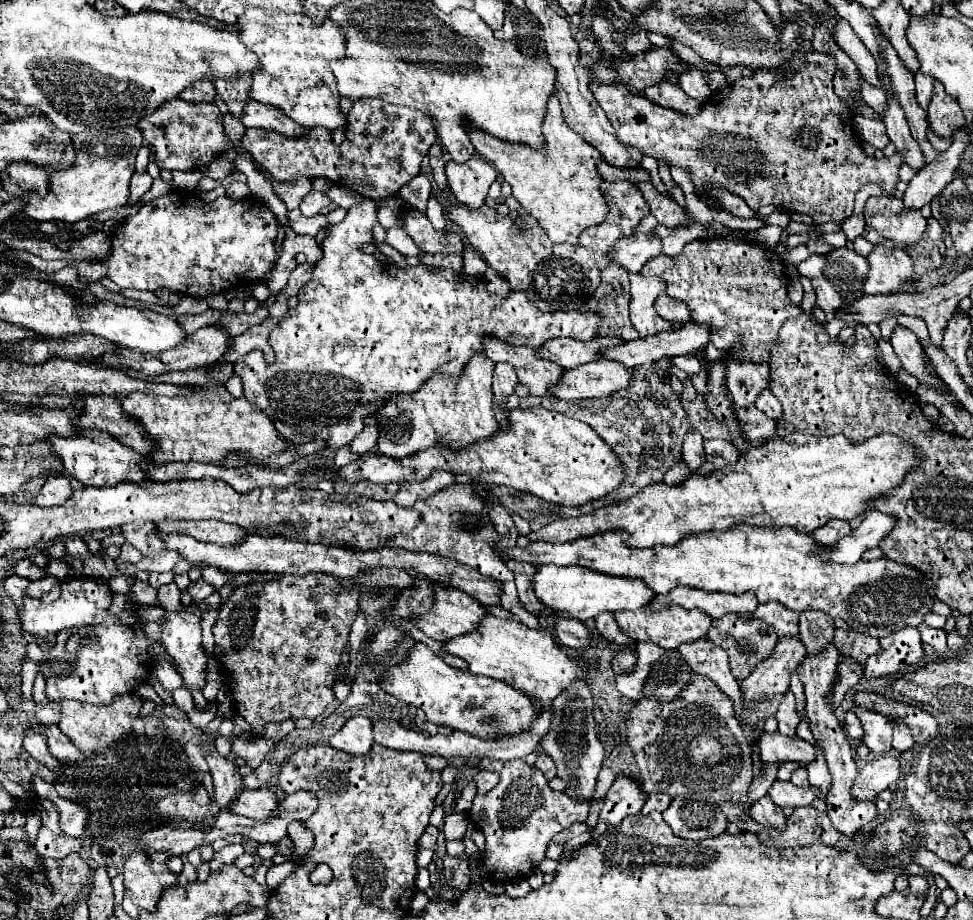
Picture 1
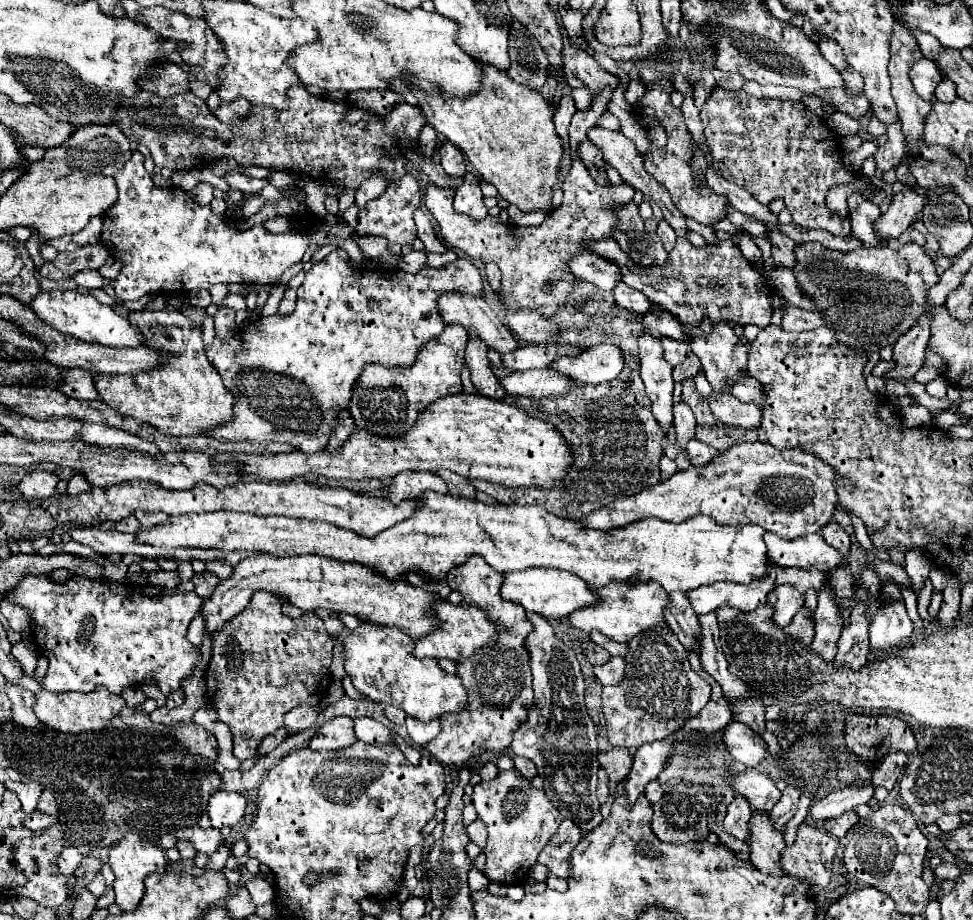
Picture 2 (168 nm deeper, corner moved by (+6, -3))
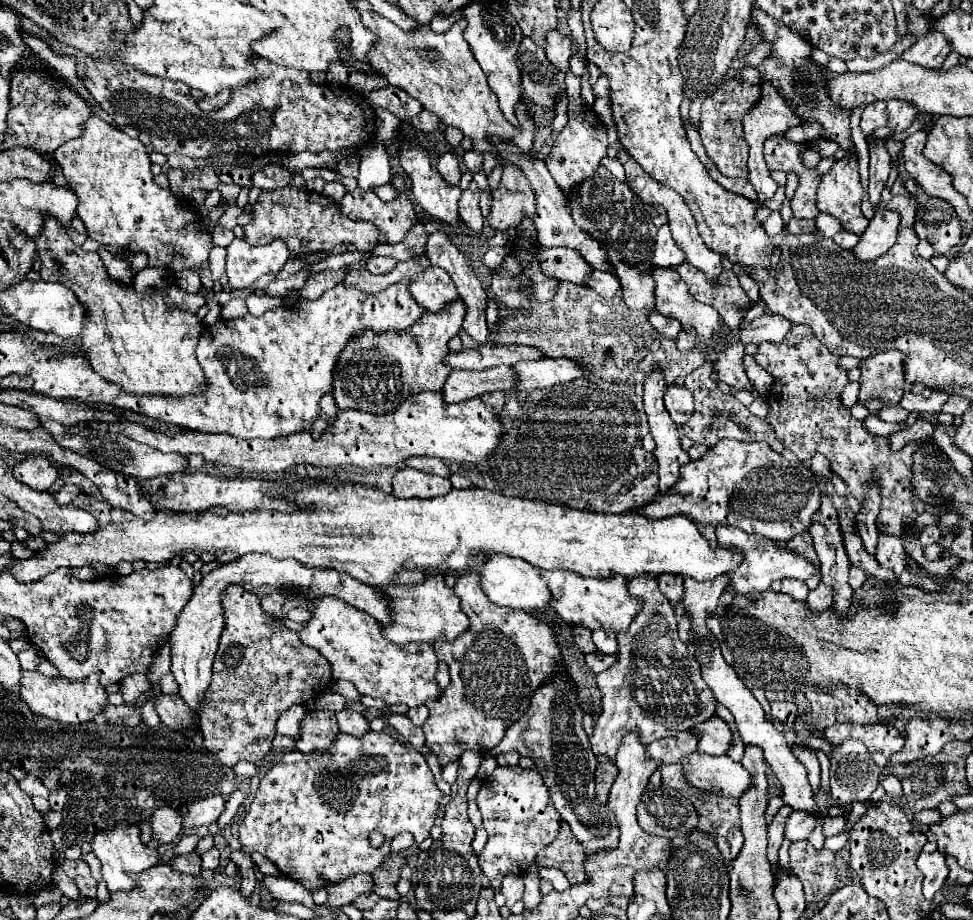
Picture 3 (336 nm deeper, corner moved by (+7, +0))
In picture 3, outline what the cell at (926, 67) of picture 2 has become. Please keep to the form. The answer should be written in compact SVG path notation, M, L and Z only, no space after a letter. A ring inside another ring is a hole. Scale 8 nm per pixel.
M931 31L927 33L927 37L919 39L919 43L915 43L913 47L909 47L901 59L909 61L909 63L917 63L921 67L929 67L929 69L939 69L945 61L945 57L951 53L951 45L945 39L945 35L941 31Z

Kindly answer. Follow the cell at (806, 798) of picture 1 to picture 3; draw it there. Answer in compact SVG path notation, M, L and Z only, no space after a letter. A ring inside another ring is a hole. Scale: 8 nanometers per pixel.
M695 751L685 755L681 765L683 777L689 785L717 795L739 799L739 795L751 785L751 775L747 775L741 763L731 761L727 755L713 757Z

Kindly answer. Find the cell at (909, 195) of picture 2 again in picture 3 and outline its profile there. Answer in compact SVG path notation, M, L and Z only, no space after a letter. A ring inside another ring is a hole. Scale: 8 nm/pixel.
M877 211L859 243L851 249L859 261L873 261L887 253L897 239L899 217L891 211Z

